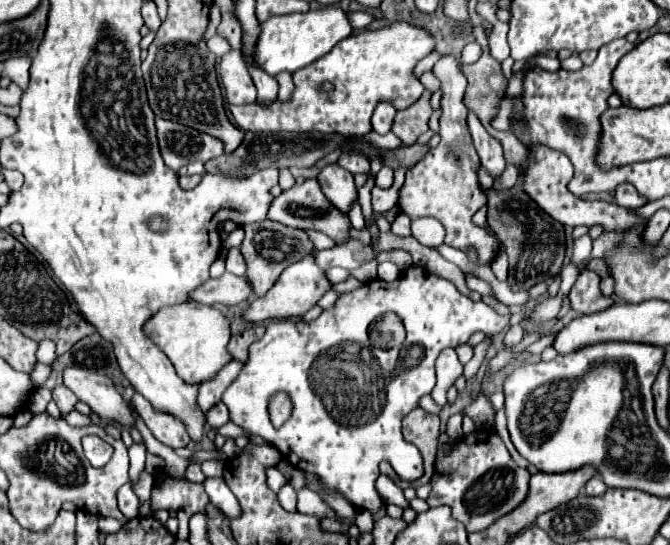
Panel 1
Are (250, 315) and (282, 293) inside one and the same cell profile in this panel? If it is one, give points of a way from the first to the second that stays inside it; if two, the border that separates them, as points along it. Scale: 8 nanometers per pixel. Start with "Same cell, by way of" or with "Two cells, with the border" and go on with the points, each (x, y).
Same cell, by way of (269, 307)

